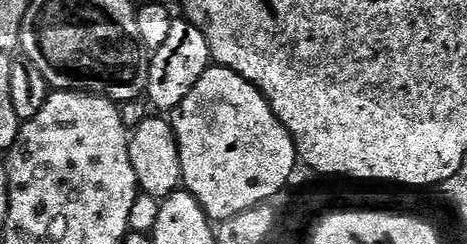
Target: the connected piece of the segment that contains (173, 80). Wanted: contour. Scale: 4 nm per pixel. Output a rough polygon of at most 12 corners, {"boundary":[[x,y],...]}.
{"boundary":[[174,19],[152,50],[148,104],[177,109],[210,67],[207,35]]}

